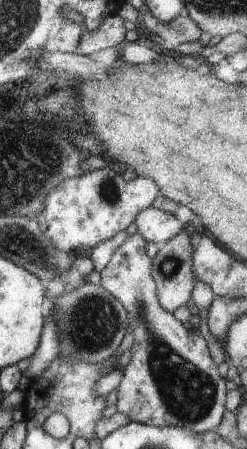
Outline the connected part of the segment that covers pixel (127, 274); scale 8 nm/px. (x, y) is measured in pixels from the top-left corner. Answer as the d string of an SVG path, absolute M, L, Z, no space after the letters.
M138 232L128 235L101 271L101 286L120 300L127 311L128 326L134 329L132 359L125 367L124 376L117 387L118 412L127 415L132 422L154 426L185 427L196 433L211 432L222 421L224 412L227 410L226 379L220 376L206 340L194 331L188 330L173 314L162 307L157 294L157 285L152 277L152 258L148 257L146 246L147 241Z

